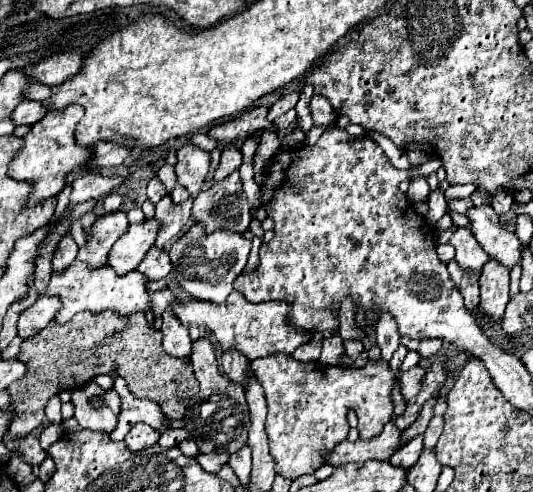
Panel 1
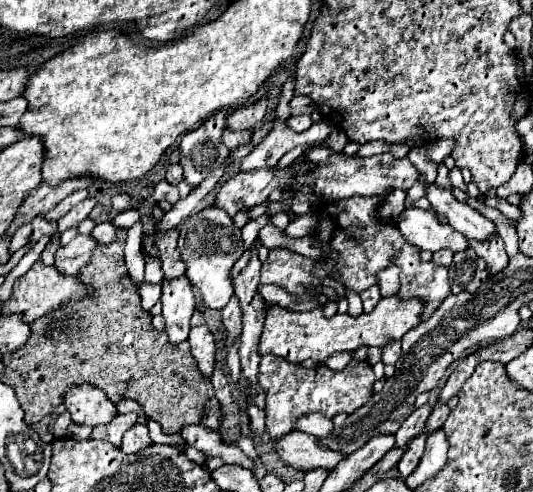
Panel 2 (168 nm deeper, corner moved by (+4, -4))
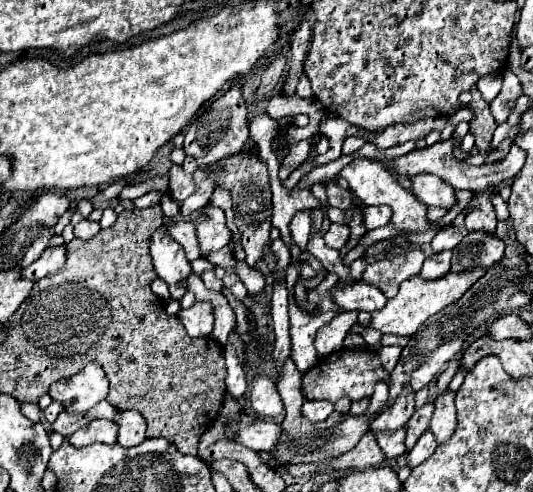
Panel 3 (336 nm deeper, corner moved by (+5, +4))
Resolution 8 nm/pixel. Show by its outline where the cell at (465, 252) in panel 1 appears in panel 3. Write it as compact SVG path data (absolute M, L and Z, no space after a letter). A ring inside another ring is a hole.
M359 157L353 159L343 171L341 177L349 183L351 191L365 203L365 205L389 205L393 209L393 217L391 223L401 227L403 231L407 231L409 235L415 233L425 233L429 229L429 221L427 221L427 207L415 199L407 189L401 187L401 183L397 179L391 177L391 173L377 161L367 159L367 157Z

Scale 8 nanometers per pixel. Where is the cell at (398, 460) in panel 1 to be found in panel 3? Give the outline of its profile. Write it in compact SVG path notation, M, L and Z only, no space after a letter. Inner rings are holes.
M425 431L425 433L421 435L421 439L417 441L417 445L407 453L407 465L409 465L409 467L421 465L425 459L429 459L429 457L435 453L437 445L439 445L439 443L437 443L435 435L433 435L431 431Z

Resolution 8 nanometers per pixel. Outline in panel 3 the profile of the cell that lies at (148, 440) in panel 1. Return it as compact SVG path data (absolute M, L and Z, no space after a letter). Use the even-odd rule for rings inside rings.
M119 411L113 417L113 423L119 425L117 443L121 447L135 447L145 441L145 419L137 411Z

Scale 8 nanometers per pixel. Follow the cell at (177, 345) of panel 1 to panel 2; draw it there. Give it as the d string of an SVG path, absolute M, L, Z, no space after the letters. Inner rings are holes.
M182 275L178 279L162 281L162 317L166 319L166 333L172 345L186 341L190 333L190 317L196 307L194 291L188 279Z

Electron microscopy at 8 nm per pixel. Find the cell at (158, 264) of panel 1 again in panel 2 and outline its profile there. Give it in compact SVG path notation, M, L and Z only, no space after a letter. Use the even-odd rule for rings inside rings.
M170 231L162 241L156 243L158 247L158 261L162 265L162 273L164 279L174 279L178 275L184 275L186 265L180 263L180 253L178 253L178 231Z

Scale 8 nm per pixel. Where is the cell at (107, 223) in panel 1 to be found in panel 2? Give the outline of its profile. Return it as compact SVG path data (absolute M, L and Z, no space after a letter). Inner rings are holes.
M76 235L66 247L60 247L56 251L56 263L54 267L66 275L78 275L86 263L90 263L94 247L98 247L96 239L90 235Z

